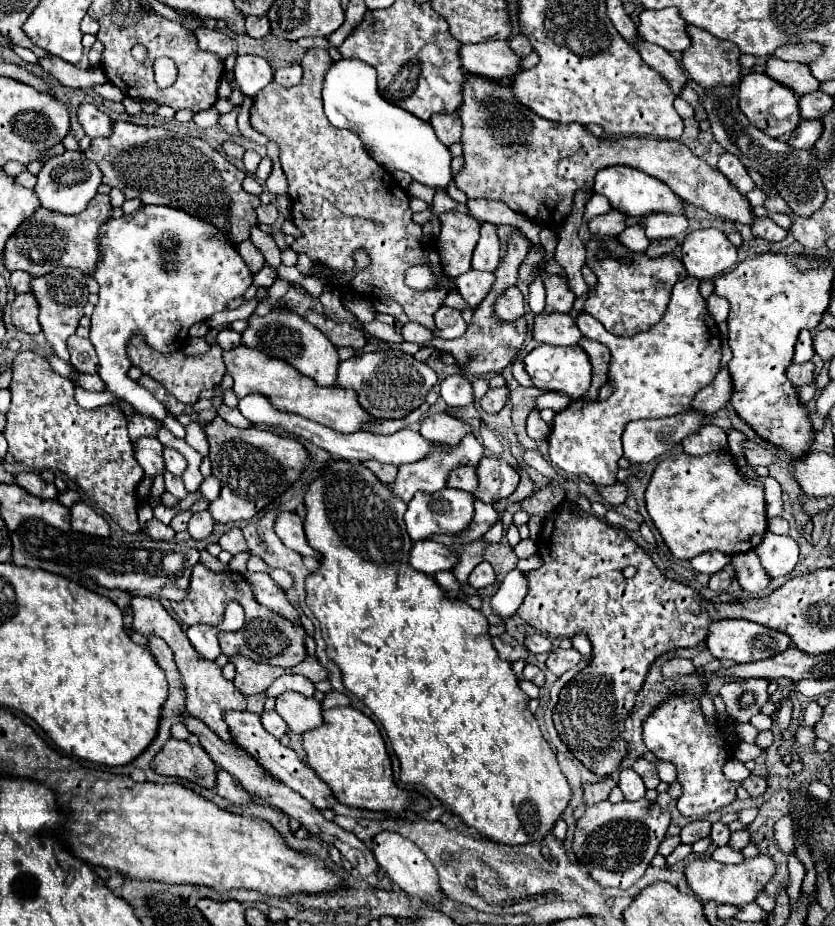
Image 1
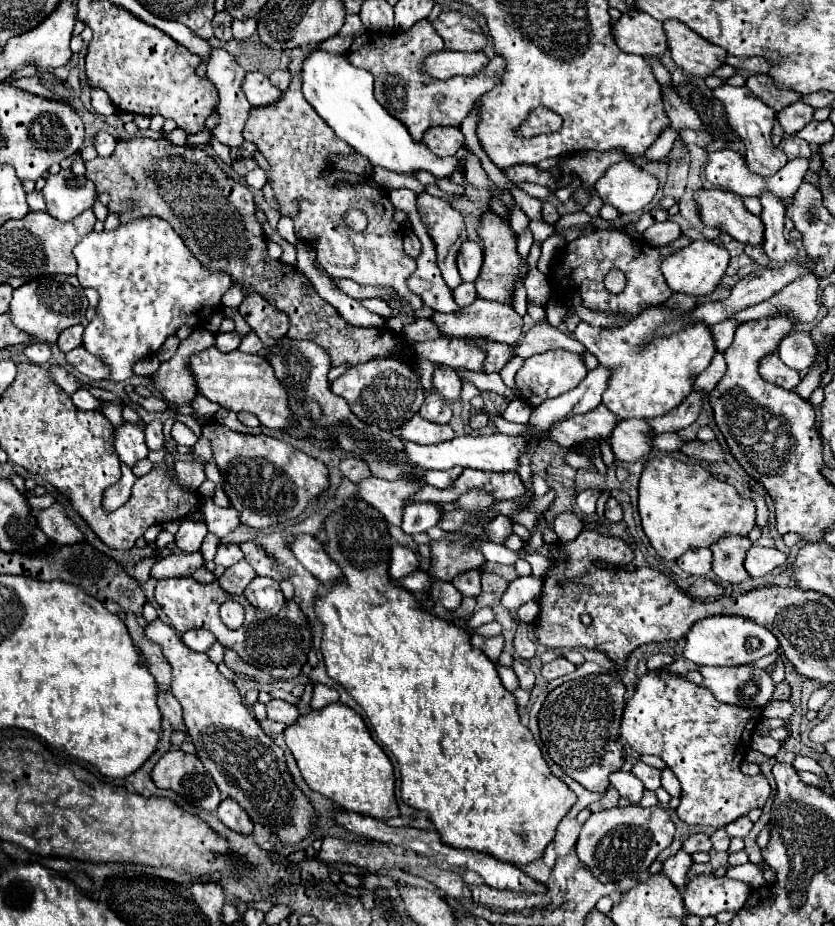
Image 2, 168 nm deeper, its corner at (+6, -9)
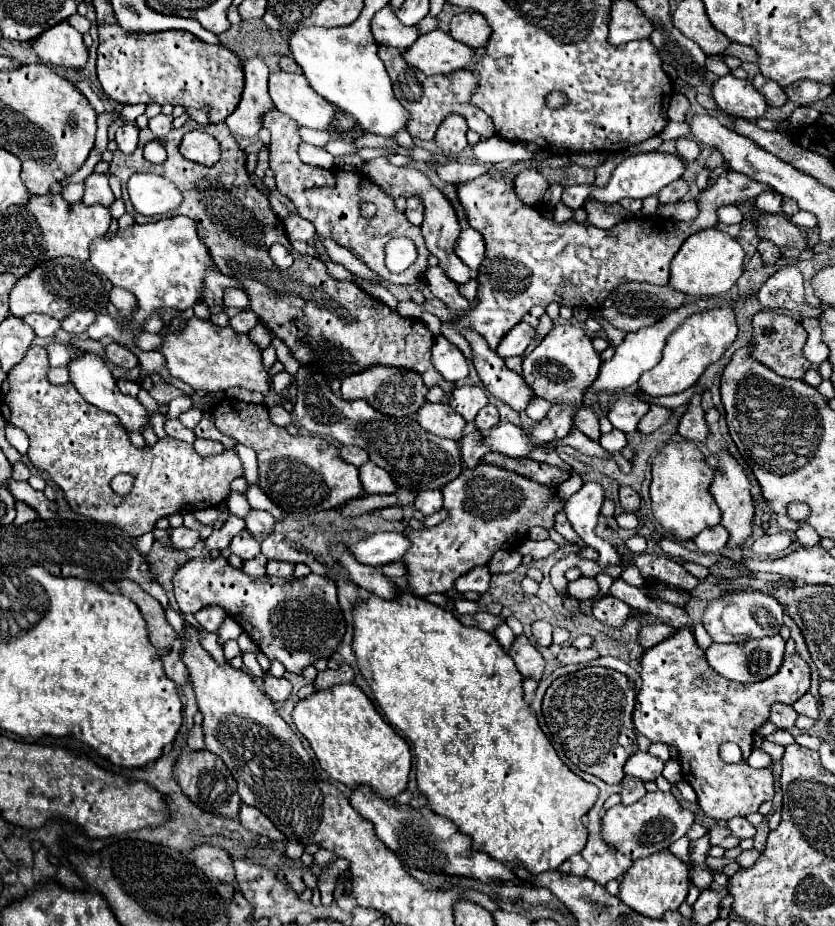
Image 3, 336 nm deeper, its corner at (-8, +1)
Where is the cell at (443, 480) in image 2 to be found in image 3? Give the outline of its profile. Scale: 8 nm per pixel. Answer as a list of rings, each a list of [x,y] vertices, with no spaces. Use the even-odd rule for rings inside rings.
[[[472,432],[466,434],[458,446],[460,446],[460,454],[462,454],[462,462],[464,466],[476,466],[480,462],[480,458],[488,452],[484,446],[480,446],[480,432]]]

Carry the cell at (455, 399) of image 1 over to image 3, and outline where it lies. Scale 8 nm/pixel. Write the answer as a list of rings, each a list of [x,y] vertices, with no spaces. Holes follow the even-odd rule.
[[[438,336],[432,346],[432,364],[448,382],[458,382],[468,376],[468,360],[444,336]]]

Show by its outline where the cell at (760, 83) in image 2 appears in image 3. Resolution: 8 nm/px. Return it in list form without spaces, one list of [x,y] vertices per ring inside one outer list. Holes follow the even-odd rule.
[[[762,74],[754,76],[752,84],[754,84],[756,90],[760,90],[760,94],[764,94],[764,98],[766,98],[766,102],[768,102],[770,106],[782,106],[782,104],[788,100],[784,88],[782,88],[778,82],[772,82],[772,80],[764,78]]]

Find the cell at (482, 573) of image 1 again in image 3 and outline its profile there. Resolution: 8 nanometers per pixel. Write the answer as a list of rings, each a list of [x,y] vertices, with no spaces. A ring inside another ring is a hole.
[[[476,566],[476,568],[468,570],[468,574],[464,574],[456,580],[458,592],[484,594],[488,588],[490,588],[490,572],[486,566]]]

